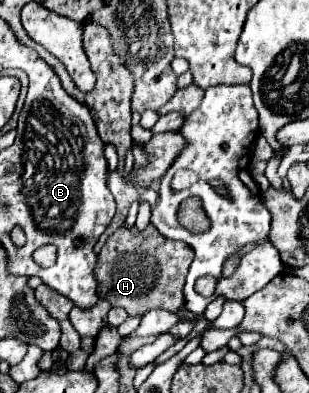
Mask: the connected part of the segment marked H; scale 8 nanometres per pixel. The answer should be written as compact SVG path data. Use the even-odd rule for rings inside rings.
M122 225L108 237L102 251L98 253L98 297L108 301L112 307L124 307L128 315L144 315L150 309L184 309L184 279L192 263L194 251L182 241L170 241L148 225L144 231Z

